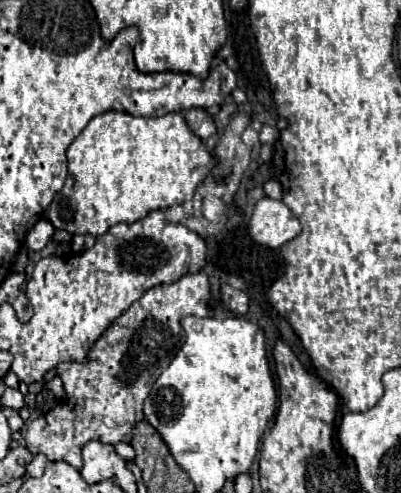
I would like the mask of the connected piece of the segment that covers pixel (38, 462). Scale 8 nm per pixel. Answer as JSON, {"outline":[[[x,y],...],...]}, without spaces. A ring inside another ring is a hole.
{"outline":[[[44,454],[34,456],[32,464],[28,466],[28,476],[40,476],[46,468],[46,462],[48,462],[48,460],[46,460],[46,456],[44,456]]]}

